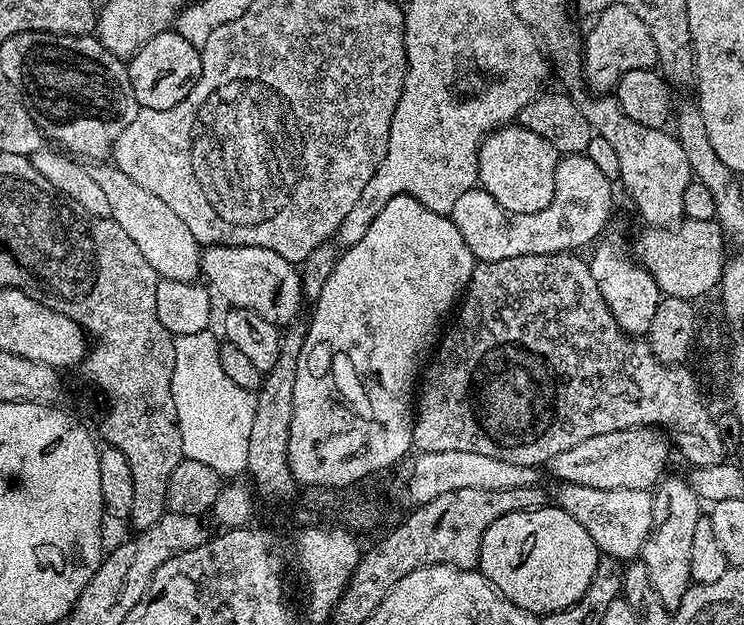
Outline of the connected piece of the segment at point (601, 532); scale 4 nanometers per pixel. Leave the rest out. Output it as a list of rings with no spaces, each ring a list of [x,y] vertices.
[[[560,484],[560,493],[554,496],[555,503],[574,522],[582,522],[586,526],[586,534],[594,538],[601,553],[613,556],[621,562],[632,562],[643,553],[644,543],[652,533],[654,506],[652,492],[642,490],[598,490],[594,486],[578,486],[577,484]]]

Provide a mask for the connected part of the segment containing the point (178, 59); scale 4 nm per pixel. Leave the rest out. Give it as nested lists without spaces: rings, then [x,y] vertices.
[[[175,30],[150,38],[150,42],[143,44],[126,64],[137,105],[150,110],[170,110],[178,106],[178,102],[182,102],[182,98],[194,90],[202,74],[200,53],[201,49],[190,45]]]

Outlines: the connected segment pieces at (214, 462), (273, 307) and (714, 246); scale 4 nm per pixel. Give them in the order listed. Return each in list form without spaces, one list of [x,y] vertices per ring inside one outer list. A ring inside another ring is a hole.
[[[212,330],[182,334],[174,339],[174,374],[172,375],[174,410],[178,410],[178,430],[182,434],[182,450],[185,457],[202,462],[219,473],[222,478],[236,478],[248,466],[250,454],[250,430],[254,427],[256,398],[253,393],[237,386],[226,370],[222,370],[218,336]]]
[[[214,244],[203,249],[200,267],[207,287],[216,296],[220,295],[225,305],[254,310],[258,318],[266,318],[266,322],[271,324],[291,325],[299,317],[296,315],[306,307],[297,265],[282,258],[282,254],[274,254],[274,250],[266,250],[262,246]]]
[[[681,219],[680,223],[671,228],[651,228],[645,227],[645,232],[636,240],[634,244],[634,255],[644,269],[652,275],[654,282],[658,282],[661,293],[664,296],[674,298],[686,298],[693,302],[699,301],[699,296],[704,296],[708,291],[715,289],[720,283],[720,275],[724,272],[724,262],[726,251],[726,237],[724,231],[715,220],[689,220]]]

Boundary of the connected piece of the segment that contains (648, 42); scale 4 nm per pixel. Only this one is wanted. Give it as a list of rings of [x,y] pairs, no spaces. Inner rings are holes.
[[[613,2],[606,10],[602,10],[591,21],[592,29],[583,37],[584,79],[587,87],[596,94],[608,94],[615,89],[622,74],[630,74],[630,70],[656,68],[658,50],[654,46],[654,38],[650,38],[650,30],[630,6],[623,2]]]

